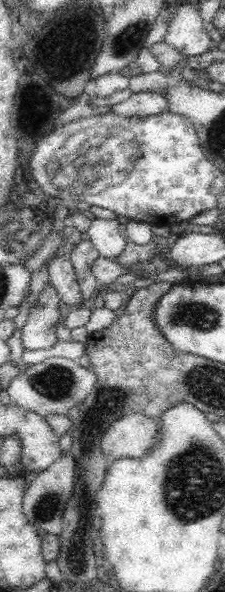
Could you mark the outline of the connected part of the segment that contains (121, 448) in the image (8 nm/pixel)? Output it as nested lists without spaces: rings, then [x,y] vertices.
[[[127,412],[127,415],[117,419],[108,428],[100,443],[100,447],[104,451],[104,457],[108,461],[108,466],[119,458],[142,458],[143,455],[149,453],[154,442],[157,441],[159,430],[161,430],[161,425],[158,424],[158,421],[139,412]]]

